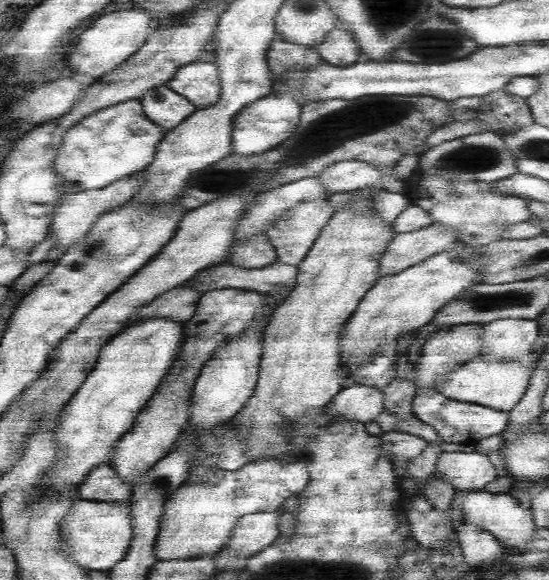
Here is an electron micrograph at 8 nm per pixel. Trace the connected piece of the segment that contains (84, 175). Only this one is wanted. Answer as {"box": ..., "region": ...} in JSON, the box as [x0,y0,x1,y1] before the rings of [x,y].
{"box":[55,100,165,196],"region":[[[129,100],[83,118],[83,122],[75,124],[63,138],[55,160],[55,170],[65,180],[63,196],[99,190],[137,170],[149,168],[165,136],[165,128],[147,118],[141,100]]]}

